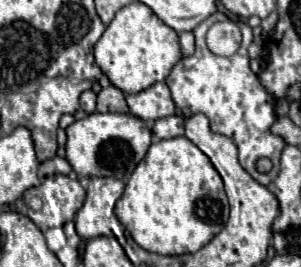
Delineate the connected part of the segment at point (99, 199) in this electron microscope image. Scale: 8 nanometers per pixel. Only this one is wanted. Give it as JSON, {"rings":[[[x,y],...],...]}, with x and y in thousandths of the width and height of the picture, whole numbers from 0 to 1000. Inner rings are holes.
{"rings":[[[306,659],[286,704],[286,749],[252,794],[252,869],[292,899],[319,884],[379,884],[412,899],[412,854],[379,801],[379,764],[412,719],[412,682],[392,667]]]}

